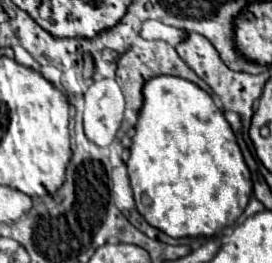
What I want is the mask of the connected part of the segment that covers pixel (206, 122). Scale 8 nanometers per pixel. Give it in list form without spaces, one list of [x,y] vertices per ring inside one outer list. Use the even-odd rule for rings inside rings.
[[[159,75],[151,77],[143,85],[143,107],[135,123],[135,135],[129,147],[131,155],[127,159],[127,171],[135,201],[147,193],[151,205],[137,205],[143,219],[167,233],[169,237],[213,237],[221,229],[231,227],[243,215],[249,197],[253,193],[251,173],[243,161],[237,137],[227,123],[223,111],[213,103],[211,95],[197,87],[195,83],[173,77]]]

